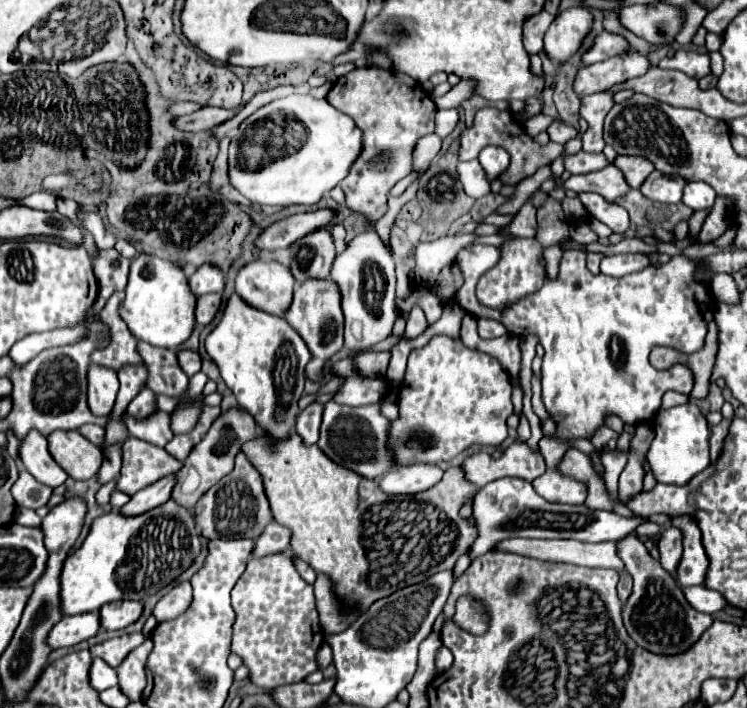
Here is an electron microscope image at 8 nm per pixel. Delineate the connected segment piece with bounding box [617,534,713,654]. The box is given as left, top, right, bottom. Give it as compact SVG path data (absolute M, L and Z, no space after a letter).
M629 534L617 542L617 556L623 560L627 572L633 576L633 594L623 608L623 622L629 636L641 648L653 654L681 654L689 650L689 646L693 646L701 638L703 630L711 626L713 618L709 614L693 610L689 602L685 602L685 596L673 576L647 554L643 540L639 540L635 534Z

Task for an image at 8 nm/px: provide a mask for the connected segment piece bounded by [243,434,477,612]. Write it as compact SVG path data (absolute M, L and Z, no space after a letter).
M259 434L257 440L243 446L243 452L263 478L273 520L291 528L291 550L317 574L325 574L333 582L333 592L341 598L341 608L365 612L373 602L377 602L377 598L397 592L409 584L419 584L441 570L453 568L457 558L465 554L477 538L475 524L461 520L457 514L459 506L477 492L477 486L465 482L461 470L457 468L449 468L443 480L431 490L413 496L389 496L379 490L375 480L367 480L331 462L317 446L303 446L297 434L289 440L277 442L275 446L265 440L269 438Z

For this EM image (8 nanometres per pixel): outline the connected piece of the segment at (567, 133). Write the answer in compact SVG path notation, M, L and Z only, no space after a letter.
M554 121L546 131L551 141L561 145L578 135L578 131L574 127L560 121Z

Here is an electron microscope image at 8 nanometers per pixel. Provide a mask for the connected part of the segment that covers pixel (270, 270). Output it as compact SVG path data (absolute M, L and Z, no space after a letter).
M253 260L237 274L237 294L249 306L273 316L285 316L293 298L295 278L275 260Z

